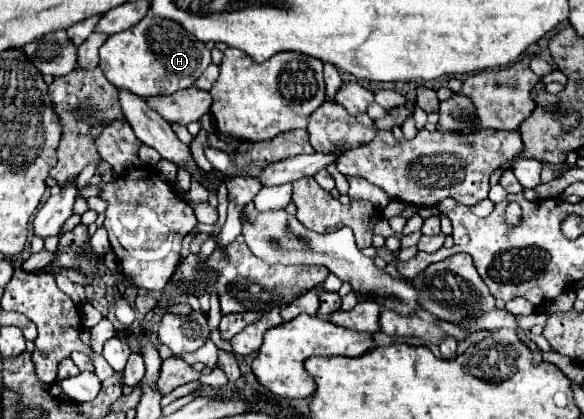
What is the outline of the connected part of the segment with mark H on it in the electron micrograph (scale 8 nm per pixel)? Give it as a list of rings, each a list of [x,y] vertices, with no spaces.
[[[144,17],[134,27],[110,35],[100,47],[100,67],[116,89],[126,89],[138,97],[172,95],[190,87],[210,65],[210,51],[178,23],[158,17]]]

